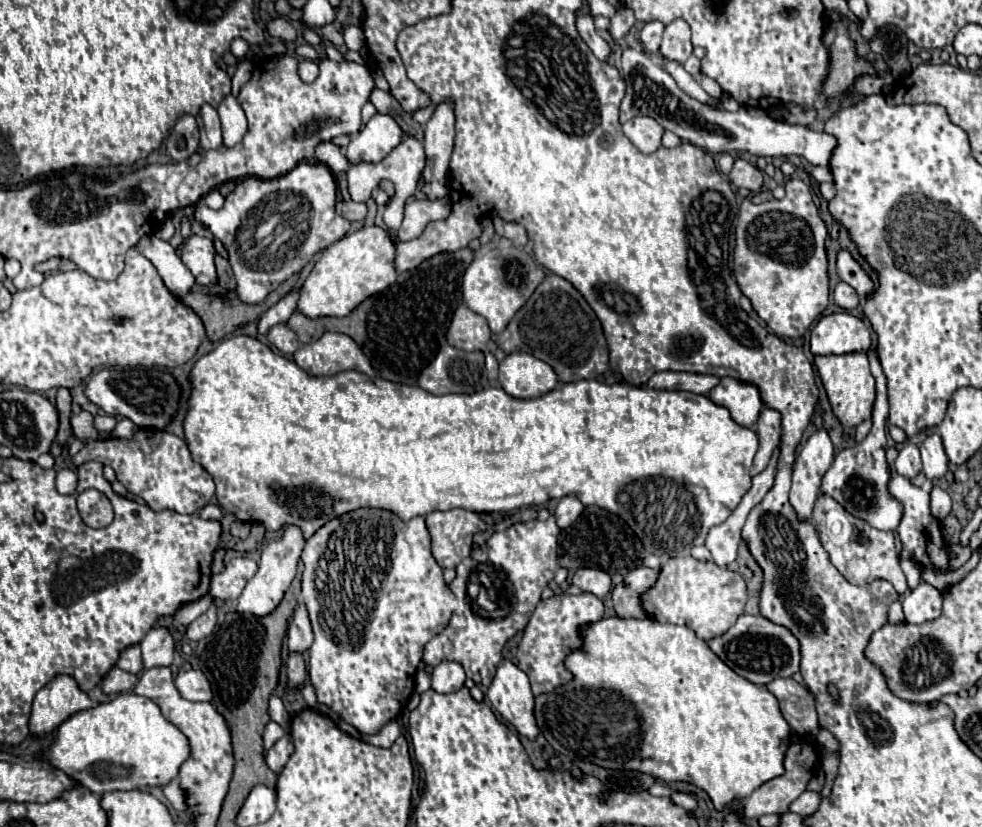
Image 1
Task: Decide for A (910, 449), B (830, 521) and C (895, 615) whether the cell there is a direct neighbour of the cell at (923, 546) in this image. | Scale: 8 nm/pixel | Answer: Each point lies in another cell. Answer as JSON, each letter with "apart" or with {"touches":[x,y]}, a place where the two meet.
{"A":{"touches":[900,474]},"B":{"touches":[903,572]},"C":"apart"}

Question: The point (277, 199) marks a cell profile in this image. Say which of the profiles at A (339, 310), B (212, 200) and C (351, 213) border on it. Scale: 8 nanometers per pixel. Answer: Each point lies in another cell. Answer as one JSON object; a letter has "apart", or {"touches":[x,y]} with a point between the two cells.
{"A":{"touches":[331,244]},"B":{"touches":[213,208]},"C":{"touches":[340,214]}}

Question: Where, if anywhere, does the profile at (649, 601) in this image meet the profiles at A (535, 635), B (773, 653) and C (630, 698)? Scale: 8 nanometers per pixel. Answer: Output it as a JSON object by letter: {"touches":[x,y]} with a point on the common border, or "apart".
{"A":"apart","B":{"touches":[728,628]},"C":{"touches":[678,624]}}

